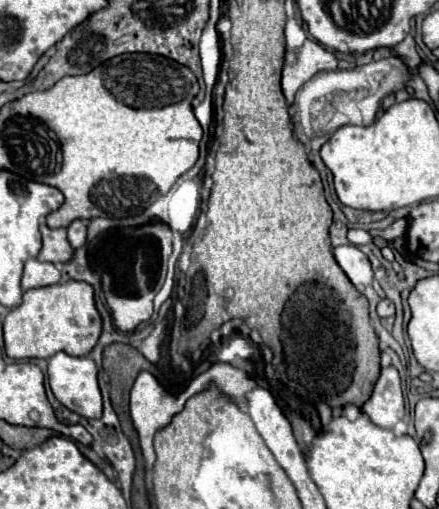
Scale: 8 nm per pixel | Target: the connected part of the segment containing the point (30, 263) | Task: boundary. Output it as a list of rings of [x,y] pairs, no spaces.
[[[31,258],[25,262],[21,288],[31,290],[31,288],[41,288],[41,286],[51,286],[51,284],[57,284],[59,280],[61,280],[61,274],[51,262],[41,262],[37,258]]]

